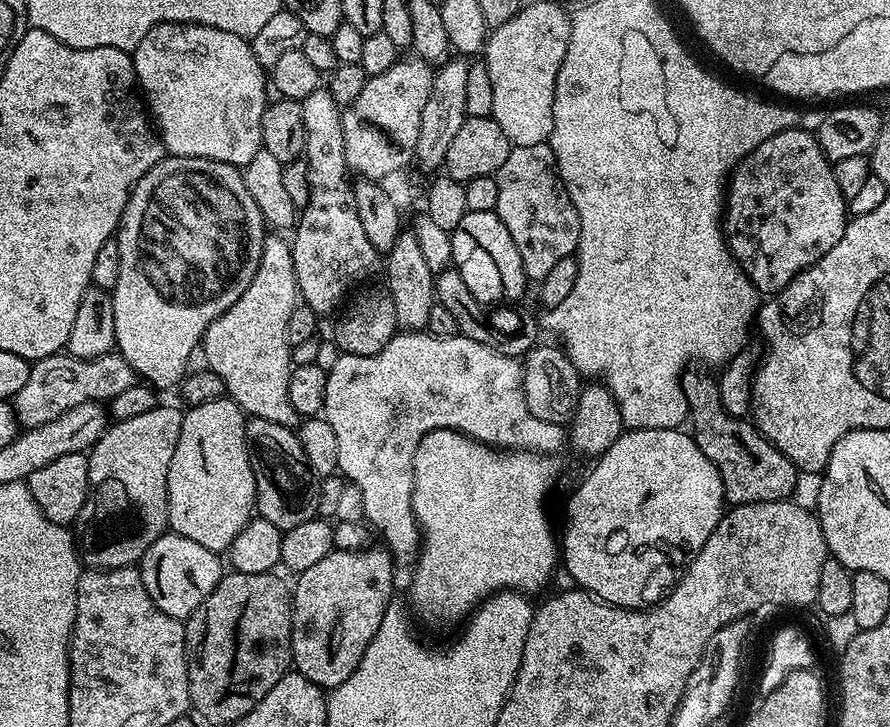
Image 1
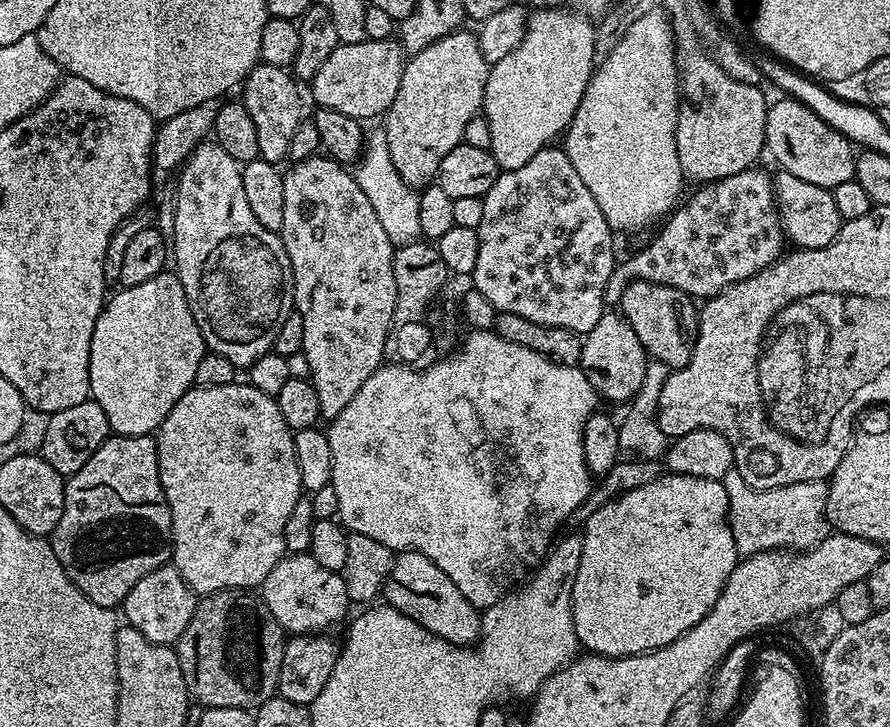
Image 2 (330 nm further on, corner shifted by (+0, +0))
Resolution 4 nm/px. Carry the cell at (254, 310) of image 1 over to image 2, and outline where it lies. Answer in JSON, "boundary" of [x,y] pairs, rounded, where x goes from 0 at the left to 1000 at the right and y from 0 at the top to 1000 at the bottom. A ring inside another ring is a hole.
{"boundary":[[[226,195],[218,205],[200,237],[202,249],[198,253],[198,287],[193,292],[191,352],[196,359],[196,377],[204,388],[211,420],[218,432],[218,443],[222,443],[222,454],[229,466],[230,480],[235,484],[249,487],[249,492],[258,492],[258,498],[263,498],[266,508],[276,509],[290,492],[294,492],[294,487],[306,483],[308,465],[312,465],[312,454],[316,451],[317,443],[321,443],[324,433],[330,428],[330,420],[328,417],[328,367],[326,366],[326,355],[321,349],[321,338],[311,320],[299,316],[299,311],[294,311],[294,305],[290,305],[285,300],[285,293],[276,279],[276,265],[272,261],[271,230],[267,221],[258,217],[258,212],[254,212],[254,206],[249,206],[249,201],[245,201],[242,195]]]}

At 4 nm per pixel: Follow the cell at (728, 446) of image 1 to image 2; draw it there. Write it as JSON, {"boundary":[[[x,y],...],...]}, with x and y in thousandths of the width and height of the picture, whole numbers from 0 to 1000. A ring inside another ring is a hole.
{"boundary":[[[710,385],[700,400],[694,424],[699,435],[708,443],[717,470],[721,470],[725,484],[734,495],[746,499],[758,509],[771,503],[778,491],[778,477],[782,469],[785,428],[781,414],[771,403],[743,389]]]}

